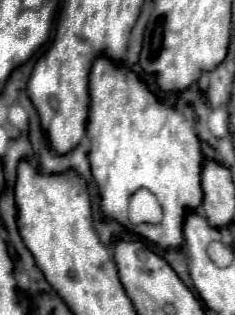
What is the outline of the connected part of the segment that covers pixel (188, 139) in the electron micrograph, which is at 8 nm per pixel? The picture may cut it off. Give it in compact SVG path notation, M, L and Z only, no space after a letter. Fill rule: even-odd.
M98 57L90 71L90 113L88 113L88 139L90 139L90 167L94 181L100 191L100 209L106 221L118 221L128 231L148 239L158 247L174 247L180 249L182 225L188 211L194 211L202 205L202 187L200 187L200 171L202 171L202 151L200 141L194 133L194 111L192 107L174 109L166 107L152 95L140 77L132 69L124 69L120 63L114 63L106 57ZM146 187L152 191L164 211L164 219L158 225L132 225L128 221L128 201L134 191Z

